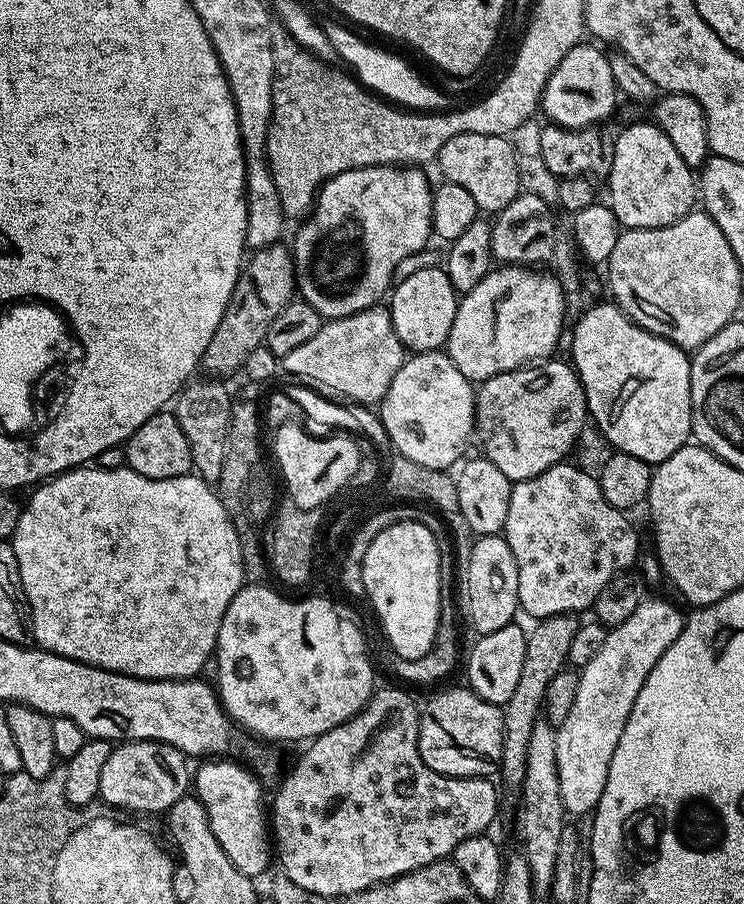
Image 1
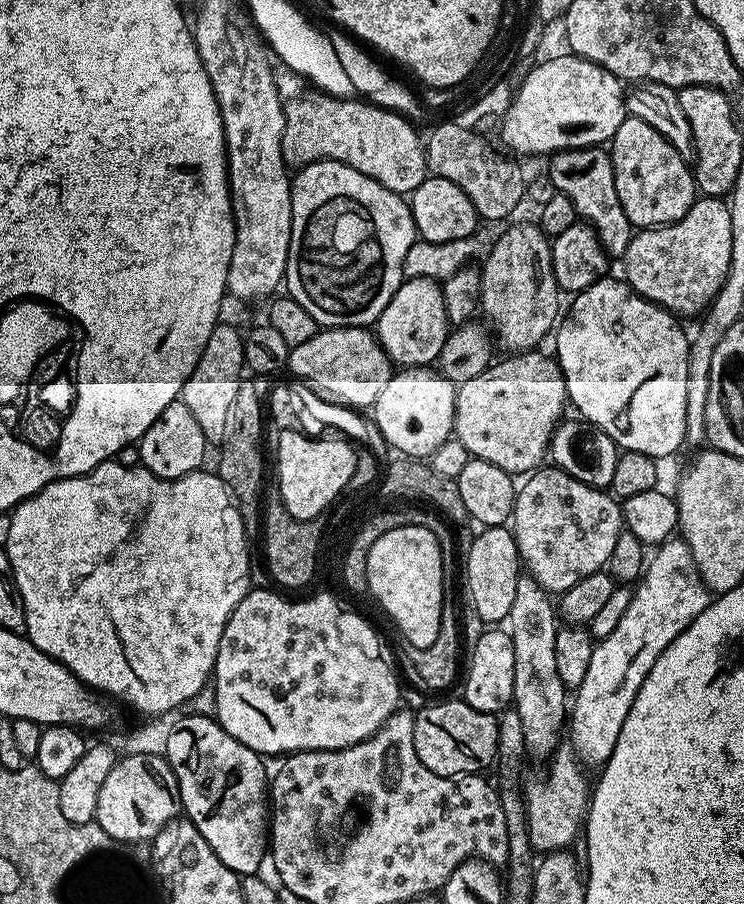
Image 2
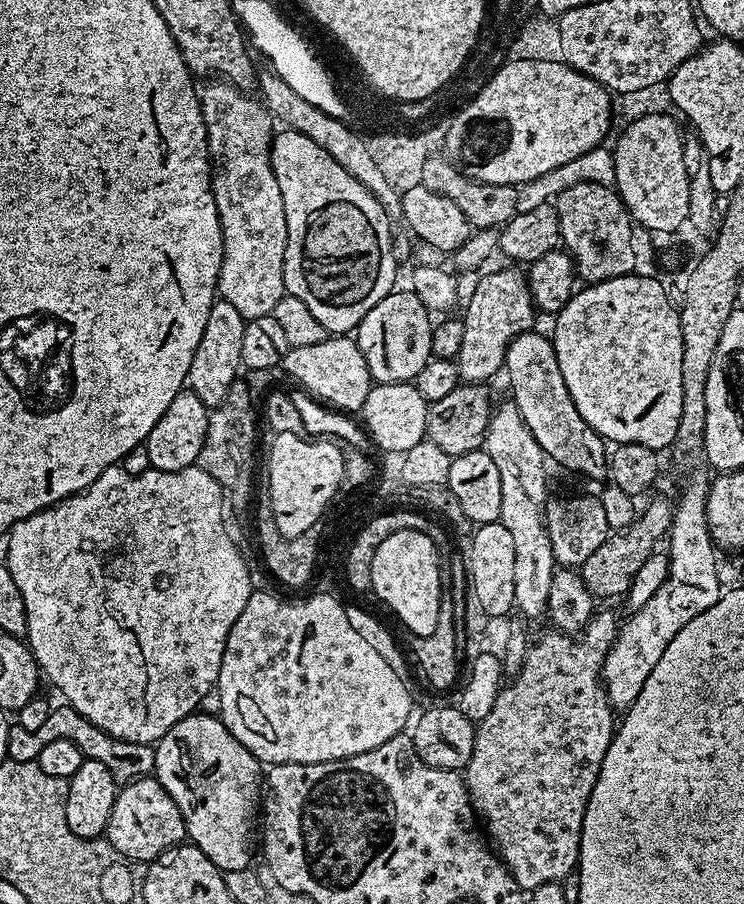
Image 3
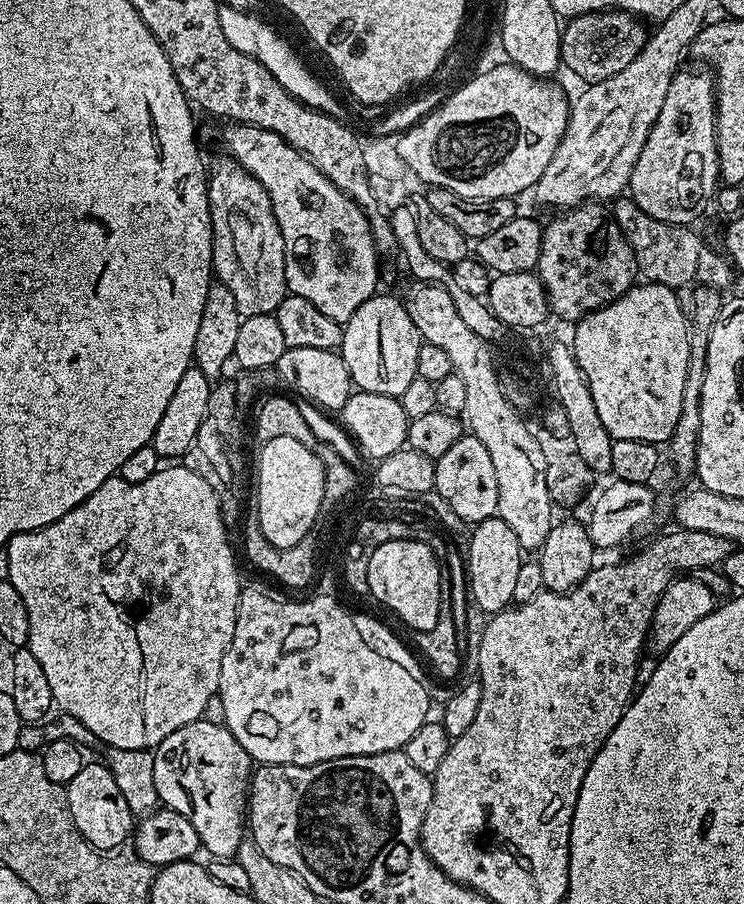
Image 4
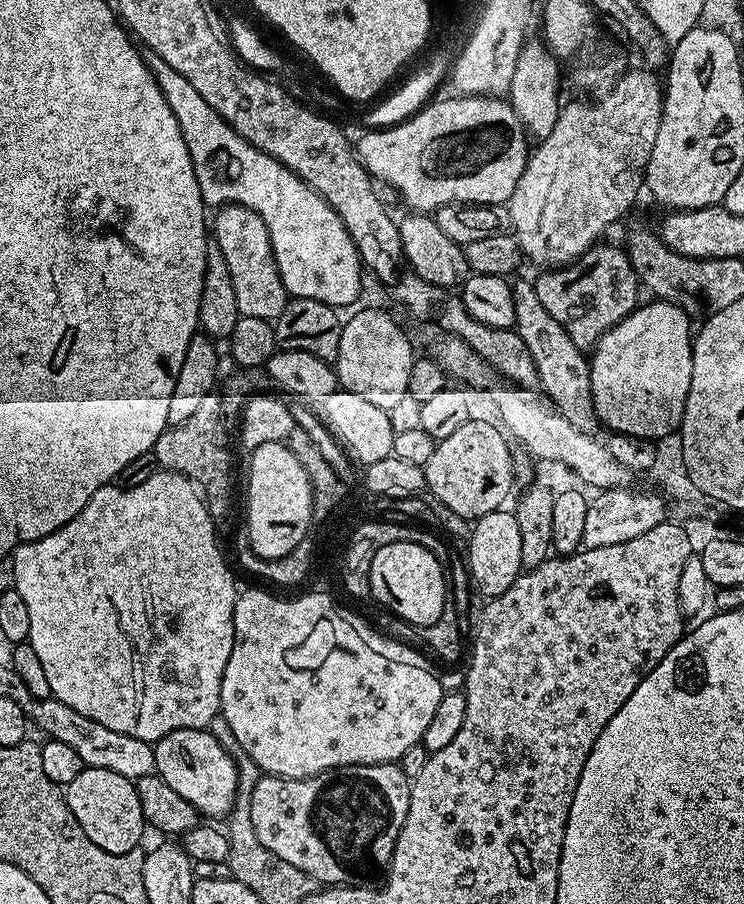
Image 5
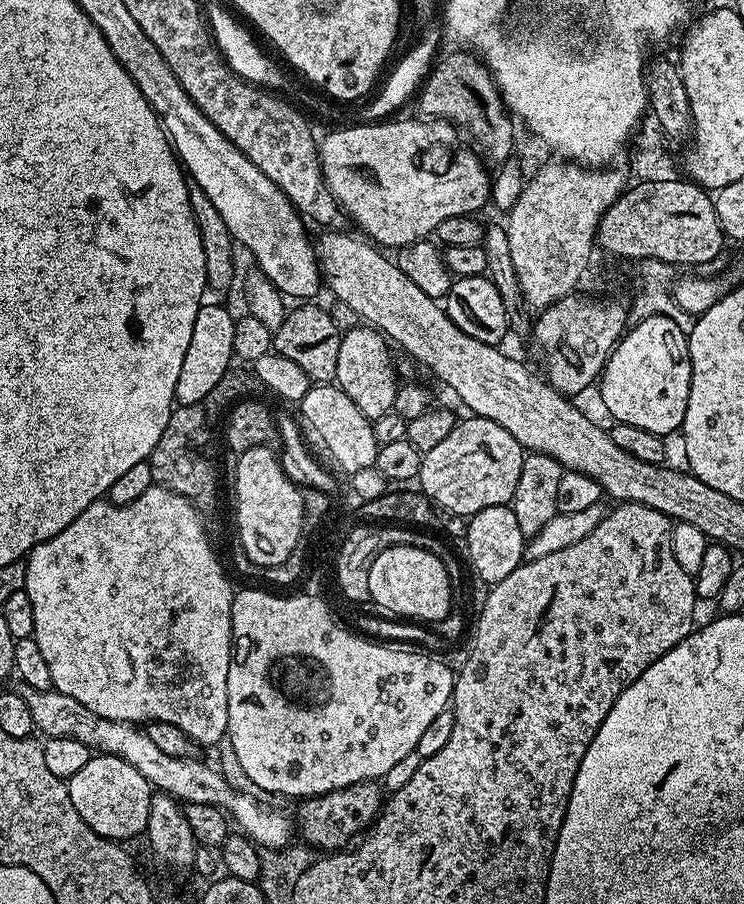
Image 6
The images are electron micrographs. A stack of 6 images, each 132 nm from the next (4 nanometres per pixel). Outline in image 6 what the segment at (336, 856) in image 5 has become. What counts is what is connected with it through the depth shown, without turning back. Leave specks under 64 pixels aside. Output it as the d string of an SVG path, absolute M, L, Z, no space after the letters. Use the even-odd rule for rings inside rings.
M376 782L355 784L342 790L334 790L330 794L309 796L301 799L299 804L300 809L294 812L294 828L299 839L312 850L321 848L321 853L331 854L337 850L347 849L379 816L382 807L382 788Z

